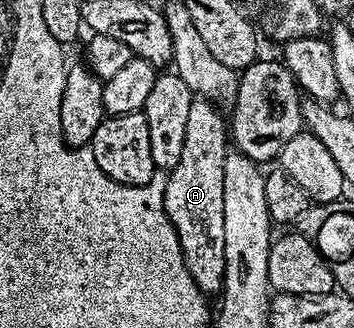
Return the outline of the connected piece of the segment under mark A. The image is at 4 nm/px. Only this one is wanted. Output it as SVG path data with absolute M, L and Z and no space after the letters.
M194 99L186 119L186 143L182 143L182 159L168 173L164 206L180 239L182 253L194 283L206 295L219 294L224 288L224 232L222 231L222 179L226 175L226 159L230 152L230 125L213 102Z

